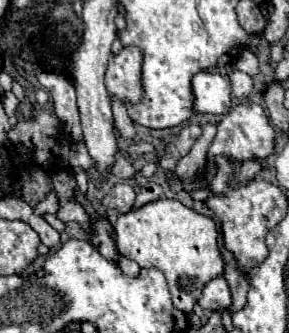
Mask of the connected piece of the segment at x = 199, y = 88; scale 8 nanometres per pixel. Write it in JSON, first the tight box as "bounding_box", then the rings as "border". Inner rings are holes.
{"bounding_box":[193,72,233,114],"border":[[[199,72],[193,78],[195,110],[209,114],[227,114],[233,106],[229,80],[217,72]]]}

